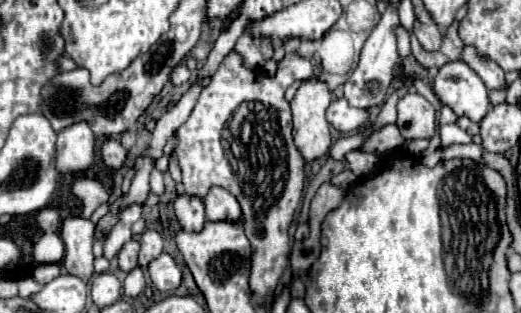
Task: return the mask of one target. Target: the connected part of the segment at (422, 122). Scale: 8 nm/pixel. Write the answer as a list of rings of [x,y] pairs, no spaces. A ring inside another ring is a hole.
[[[409,92],[397,104],[397,126],[405,140],[433,138],[435,128],[435,108],[421,94]]]

